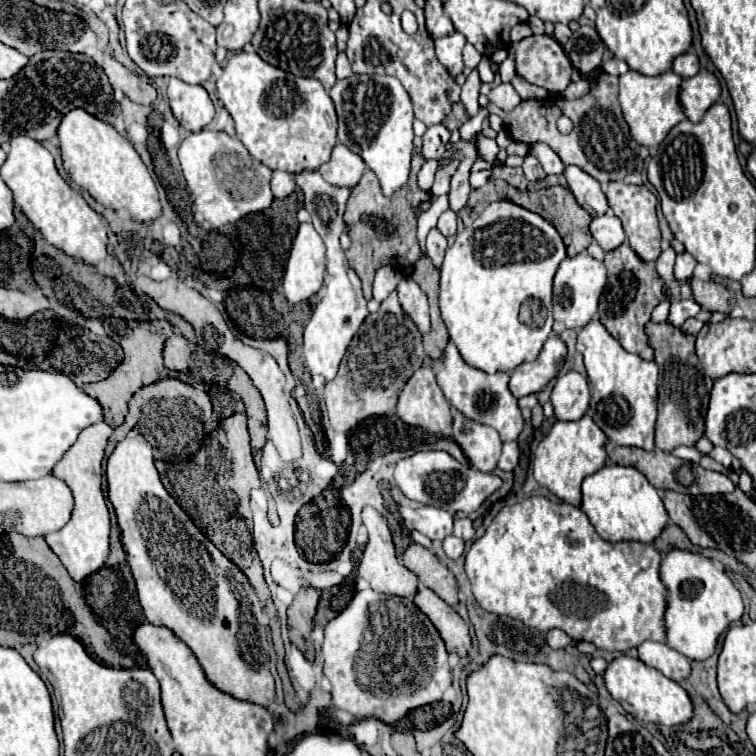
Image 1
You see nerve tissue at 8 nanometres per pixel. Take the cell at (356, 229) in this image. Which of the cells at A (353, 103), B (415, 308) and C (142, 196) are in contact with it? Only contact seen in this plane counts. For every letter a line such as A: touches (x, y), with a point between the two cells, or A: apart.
A: touches (380, 186)
B: touches (419, 285)
C: apart

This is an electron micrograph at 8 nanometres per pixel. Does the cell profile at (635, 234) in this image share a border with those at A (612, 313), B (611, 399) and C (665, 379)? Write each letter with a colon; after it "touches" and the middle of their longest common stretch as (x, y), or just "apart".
A: touches (637, 254)
B: apart
C: apart

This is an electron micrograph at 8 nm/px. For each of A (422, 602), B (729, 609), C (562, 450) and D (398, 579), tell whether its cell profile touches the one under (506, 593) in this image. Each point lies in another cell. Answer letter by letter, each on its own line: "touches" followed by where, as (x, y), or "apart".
A: apart
B: touches (666, 599)
C: touches (570, 504)
D: apart

